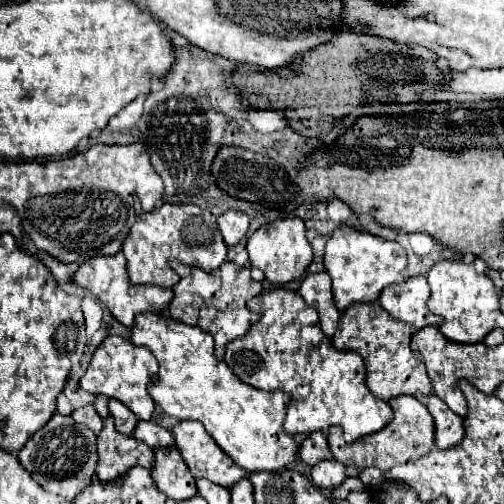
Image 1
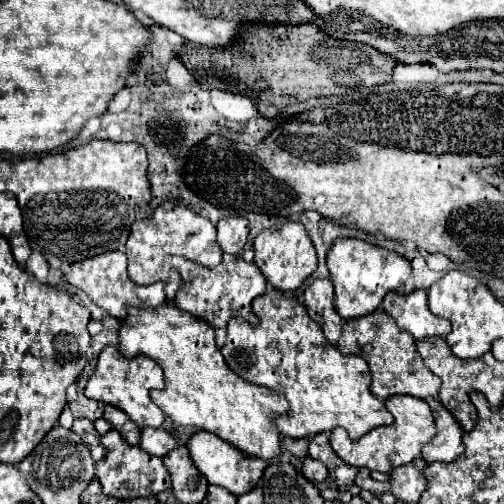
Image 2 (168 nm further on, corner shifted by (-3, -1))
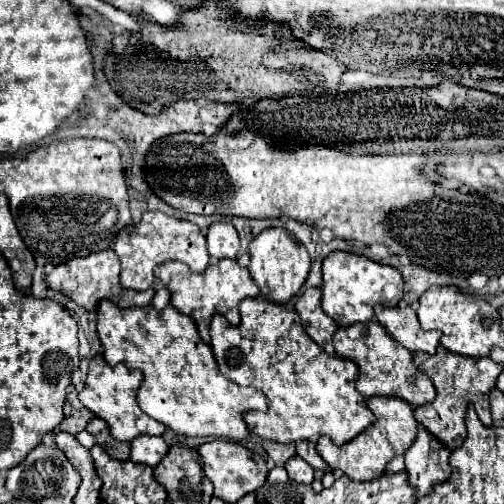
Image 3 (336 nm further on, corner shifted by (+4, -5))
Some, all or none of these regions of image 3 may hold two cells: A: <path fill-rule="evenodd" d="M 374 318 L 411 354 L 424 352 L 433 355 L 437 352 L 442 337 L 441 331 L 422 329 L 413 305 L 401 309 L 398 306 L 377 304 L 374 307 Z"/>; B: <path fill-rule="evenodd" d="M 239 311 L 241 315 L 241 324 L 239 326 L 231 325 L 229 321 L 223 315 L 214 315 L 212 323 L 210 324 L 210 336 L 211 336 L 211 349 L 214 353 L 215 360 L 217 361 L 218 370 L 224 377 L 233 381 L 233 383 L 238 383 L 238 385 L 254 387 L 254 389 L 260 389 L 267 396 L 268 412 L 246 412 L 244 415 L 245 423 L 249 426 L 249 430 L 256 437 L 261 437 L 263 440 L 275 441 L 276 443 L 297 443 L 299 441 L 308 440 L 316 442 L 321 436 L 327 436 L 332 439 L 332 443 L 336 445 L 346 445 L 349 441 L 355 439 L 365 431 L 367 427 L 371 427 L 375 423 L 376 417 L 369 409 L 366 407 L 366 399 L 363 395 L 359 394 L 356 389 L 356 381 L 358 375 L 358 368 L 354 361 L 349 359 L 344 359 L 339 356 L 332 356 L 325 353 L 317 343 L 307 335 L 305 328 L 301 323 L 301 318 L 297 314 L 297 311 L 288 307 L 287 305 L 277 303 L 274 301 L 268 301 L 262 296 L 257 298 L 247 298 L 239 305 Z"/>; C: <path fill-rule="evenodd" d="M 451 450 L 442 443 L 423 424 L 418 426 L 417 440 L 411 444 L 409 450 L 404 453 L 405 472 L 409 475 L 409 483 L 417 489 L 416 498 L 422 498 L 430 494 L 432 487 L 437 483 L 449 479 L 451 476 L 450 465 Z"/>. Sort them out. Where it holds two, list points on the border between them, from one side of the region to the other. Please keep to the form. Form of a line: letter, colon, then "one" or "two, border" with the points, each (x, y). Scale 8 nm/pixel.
A: one
B: one
C: one

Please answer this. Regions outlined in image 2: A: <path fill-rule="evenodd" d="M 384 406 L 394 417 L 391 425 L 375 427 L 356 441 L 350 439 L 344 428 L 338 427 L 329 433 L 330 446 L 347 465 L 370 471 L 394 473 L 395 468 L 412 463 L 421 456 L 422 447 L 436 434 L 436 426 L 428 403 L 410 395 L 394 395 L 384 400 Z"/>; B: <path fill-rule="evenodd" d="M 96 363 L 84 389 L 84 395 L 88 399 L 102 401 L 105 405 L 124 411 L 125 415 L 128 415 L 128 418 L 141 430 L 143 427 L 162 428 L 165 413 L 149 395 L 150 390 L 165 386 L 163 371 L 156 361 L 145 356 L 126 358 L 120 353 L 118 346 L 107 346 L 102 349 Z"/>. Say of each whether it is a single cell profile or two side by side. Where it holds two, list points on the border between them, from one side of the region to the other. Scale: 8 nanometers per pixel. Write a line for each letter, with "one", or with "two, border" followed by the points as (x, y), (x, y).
A: one
B: one

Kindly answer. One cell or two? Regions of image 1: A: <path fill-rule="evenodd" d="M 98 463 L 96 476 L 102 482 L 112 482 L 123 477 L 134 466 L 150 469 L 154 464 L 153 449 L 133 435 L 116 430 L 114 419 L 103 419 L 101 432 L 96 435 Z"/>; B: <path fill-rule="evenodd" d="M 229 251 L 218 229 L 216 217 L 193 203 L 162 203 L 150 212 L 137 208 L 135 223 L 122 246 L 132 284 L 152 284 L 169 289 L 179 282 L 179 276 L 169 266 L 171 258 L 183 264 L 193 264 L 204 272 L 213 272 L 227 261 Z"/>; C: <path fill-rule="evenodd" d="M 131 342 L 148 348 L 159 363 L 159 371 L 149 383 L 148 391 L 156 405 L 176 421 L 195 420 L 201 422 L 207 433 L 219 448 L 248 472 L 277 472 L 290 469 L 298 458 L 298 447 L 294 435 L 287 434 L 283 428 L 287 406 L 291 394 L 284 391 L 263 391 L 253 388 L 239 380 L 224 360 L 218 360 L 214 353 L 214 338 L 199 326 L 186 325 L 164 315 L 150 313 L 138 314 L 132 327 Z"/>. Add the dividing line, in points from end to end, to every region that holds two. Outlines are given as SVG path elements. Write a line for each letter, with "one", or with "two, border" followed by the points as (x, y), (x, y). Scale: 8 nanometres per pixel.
A: one
B: one
C: one

